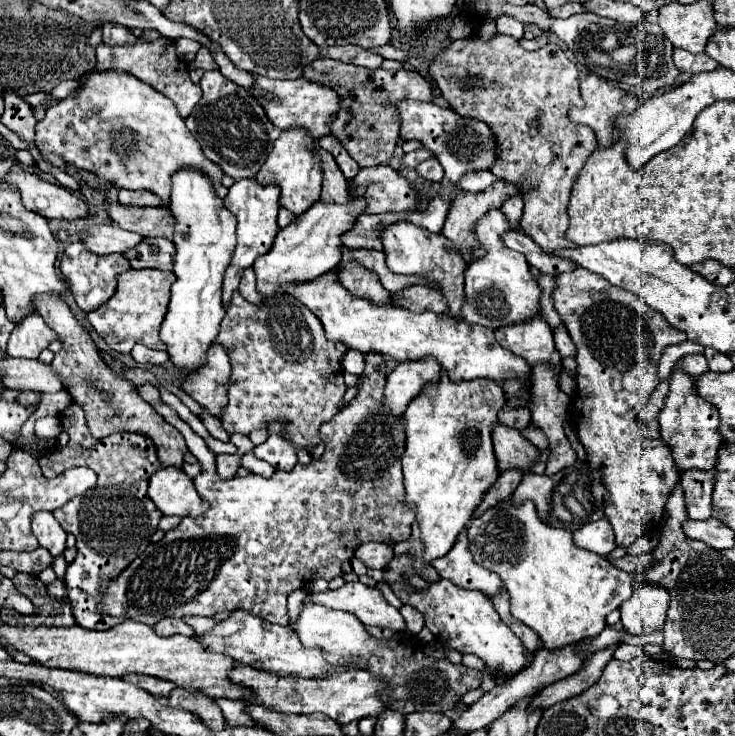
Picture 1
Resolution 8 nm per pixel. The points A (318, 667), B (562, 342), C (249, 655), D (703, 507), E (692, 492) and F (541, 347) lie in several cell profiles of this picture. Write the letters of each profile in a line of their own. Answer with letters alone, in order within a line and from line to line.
A C
B
D E
F

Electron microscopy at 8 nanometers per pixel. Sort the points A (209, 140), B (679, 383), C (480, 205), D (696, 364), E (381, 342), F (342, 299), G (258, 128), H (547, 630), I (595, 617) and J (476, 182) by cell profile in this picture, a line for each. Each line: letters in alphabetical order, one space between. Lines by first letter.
A G
B
C
D
E F
H I
J

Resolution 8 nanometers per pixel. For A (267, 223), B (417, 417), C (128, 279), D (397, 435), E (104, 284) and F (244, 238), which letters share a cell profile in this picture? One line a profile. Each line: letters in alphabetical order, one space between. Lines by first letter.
A F
B
C
D
E

